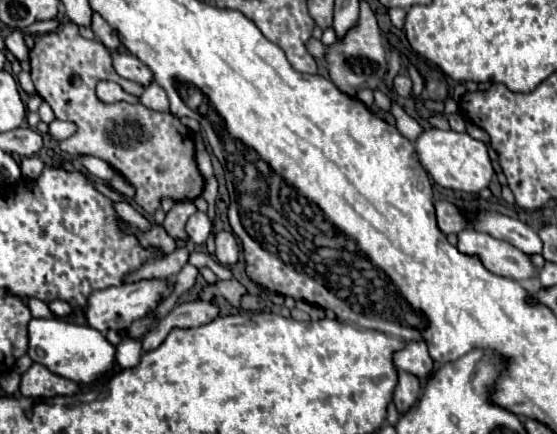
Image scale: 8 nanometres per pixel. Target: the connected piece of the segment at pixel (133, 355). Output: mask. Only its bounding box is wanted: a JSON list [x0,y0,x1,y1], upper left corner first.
[117,337,141,369]

